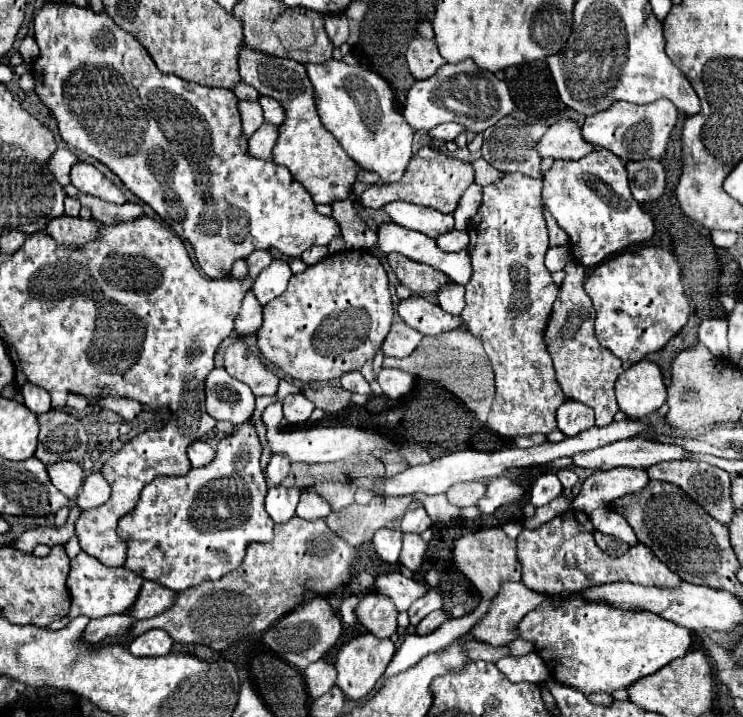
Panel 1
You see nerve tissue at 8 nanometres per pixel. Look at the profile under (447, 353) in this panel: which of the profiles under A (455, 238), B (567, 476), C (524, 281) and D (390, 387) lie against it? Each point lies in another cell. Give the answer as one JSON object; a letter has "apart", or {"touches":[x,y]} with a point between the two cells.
{"A":"apart","B":"apart","C":{"touches":[490,364]},"D":{"touches":[401,370]}}

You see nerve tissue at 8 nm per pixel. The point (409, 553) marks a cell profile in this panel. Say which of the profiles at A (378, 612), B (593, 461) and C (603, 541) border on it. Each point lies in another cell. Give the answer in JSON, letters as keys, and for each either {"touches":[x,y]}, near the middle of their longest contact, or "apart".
{"A":"apart","B":"apart","C":"apart"}

